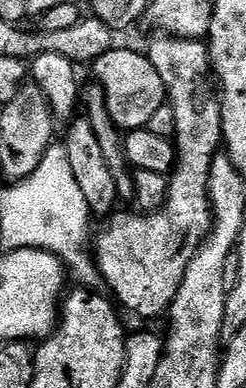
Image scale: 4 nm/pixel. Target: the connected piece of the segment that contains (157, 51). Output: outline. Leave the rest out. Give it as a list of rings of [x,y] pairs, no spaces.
[[[158,36],[148,49],[148,57],[152,68],[160,72],[160,80],[164,80],[166,101],[174,117],[172,143],[177,158],[168,178],[166,203],[153,212],[109,215],[110,223],[99,232],[98,239],[97,234],[93,239],[92,257],[101,281],[104,286],[106,282],[114,293],[113,301],[123,311],[158,318],[169,311],[192,256],[202,247],[203,238],[210,235],[208,176],[223,145],[222,104],[212,81],[210,51],[205,41]]]

